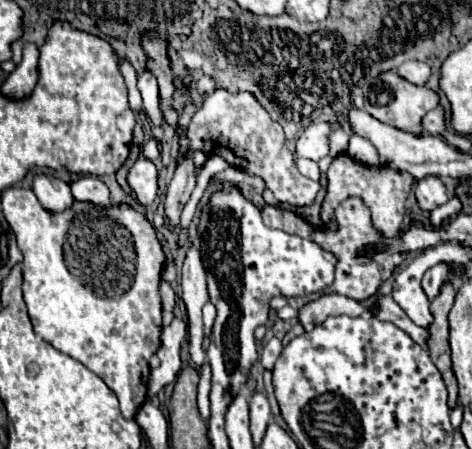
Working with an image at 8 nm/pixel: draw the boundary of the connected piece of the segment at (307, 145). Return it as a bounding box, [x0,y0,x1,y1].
[296,121,332,161]

